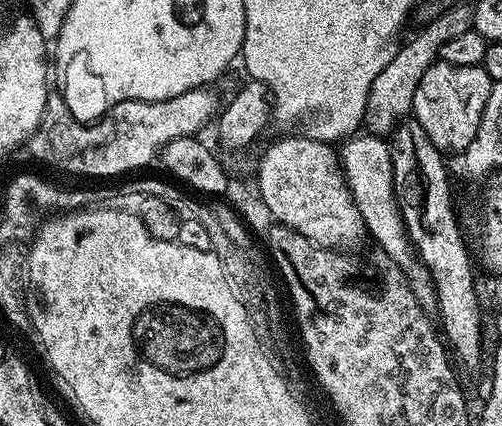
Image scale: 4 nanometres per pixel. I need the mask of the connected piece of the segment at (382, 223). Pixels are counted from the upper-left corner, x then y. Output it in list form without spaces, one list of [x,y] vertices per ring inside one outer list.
[[[358,132],[346,138],[341,146],[342,175],[346,178],[346,186],[350,189],[352,200],[364,220],[367,235],[371,239],[374,237],[378,241],[379,246],[377,247],[381,253],[388,255],[406,273],[406,279],[409,280],[410,287],[414,289],[418,303],[427,308],[433,307],[436,302],[434,284],[425,266],[419,262],[413,246],[410,245],[410,238],[406,234],[402,217],[398,211],[398,202],[394,199],[394,169],[389,141],[377,134]]]

